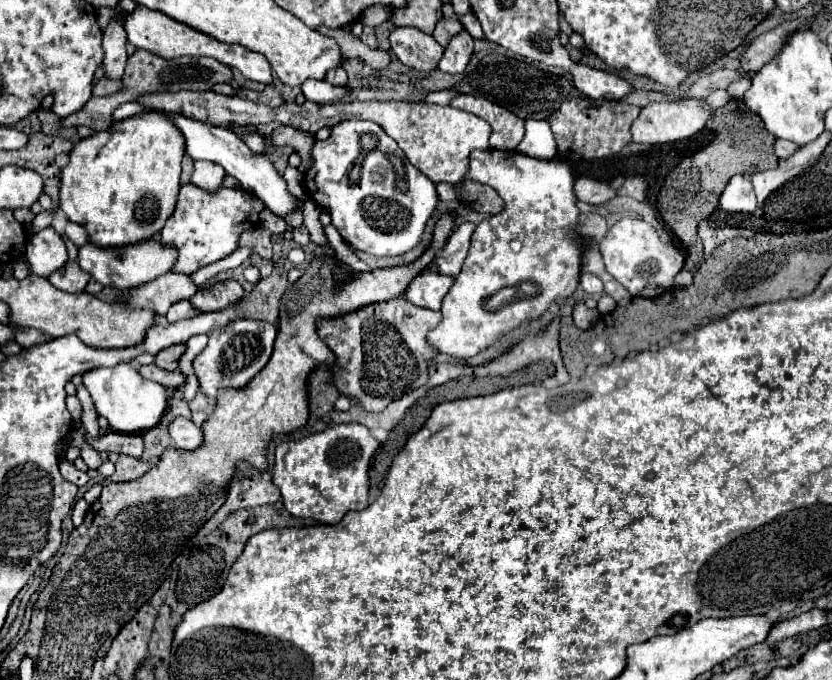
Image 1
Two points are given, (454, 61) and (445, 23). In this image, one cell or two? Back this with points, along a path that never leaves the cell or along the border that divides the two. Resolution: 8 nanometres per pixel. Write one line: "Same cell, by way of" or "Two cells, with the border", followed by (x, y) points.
Two cells, with the border (445, 49), (446, 46), (450, 43), (452, 36), (455, 36), (458, 32), (461, 32), (463, 29)

